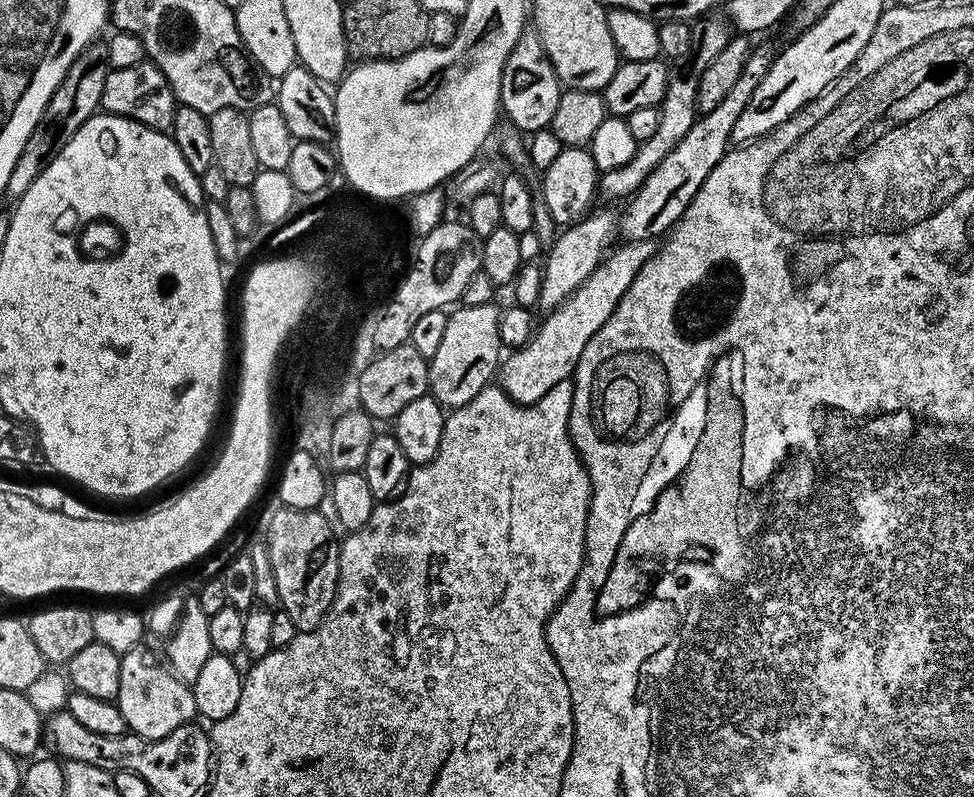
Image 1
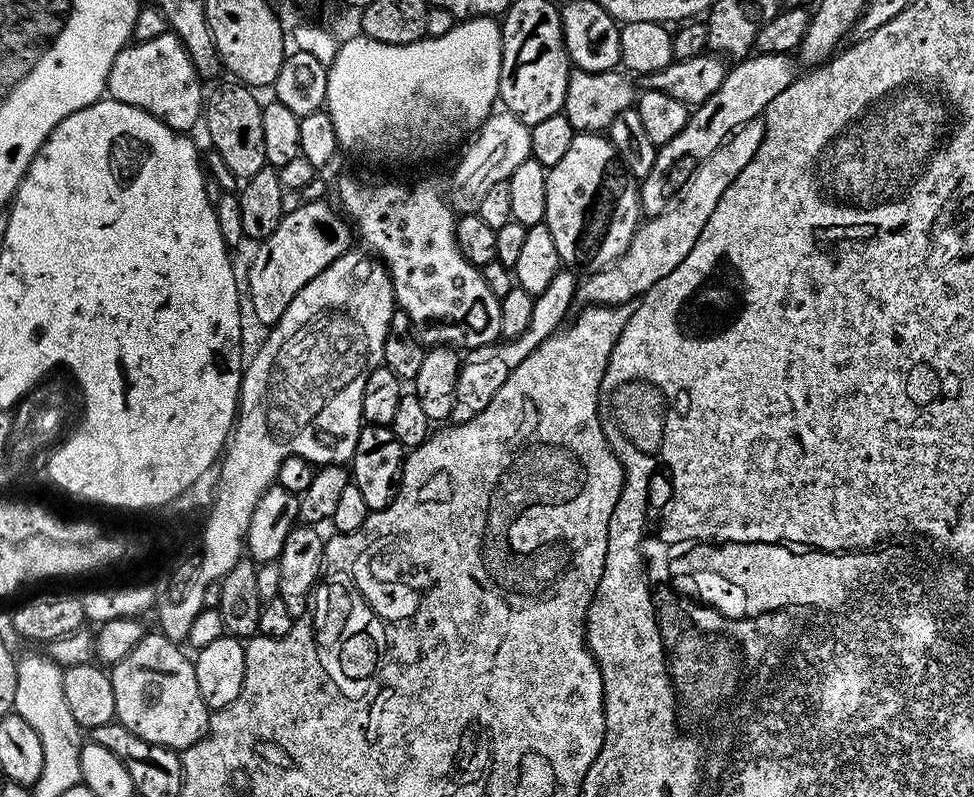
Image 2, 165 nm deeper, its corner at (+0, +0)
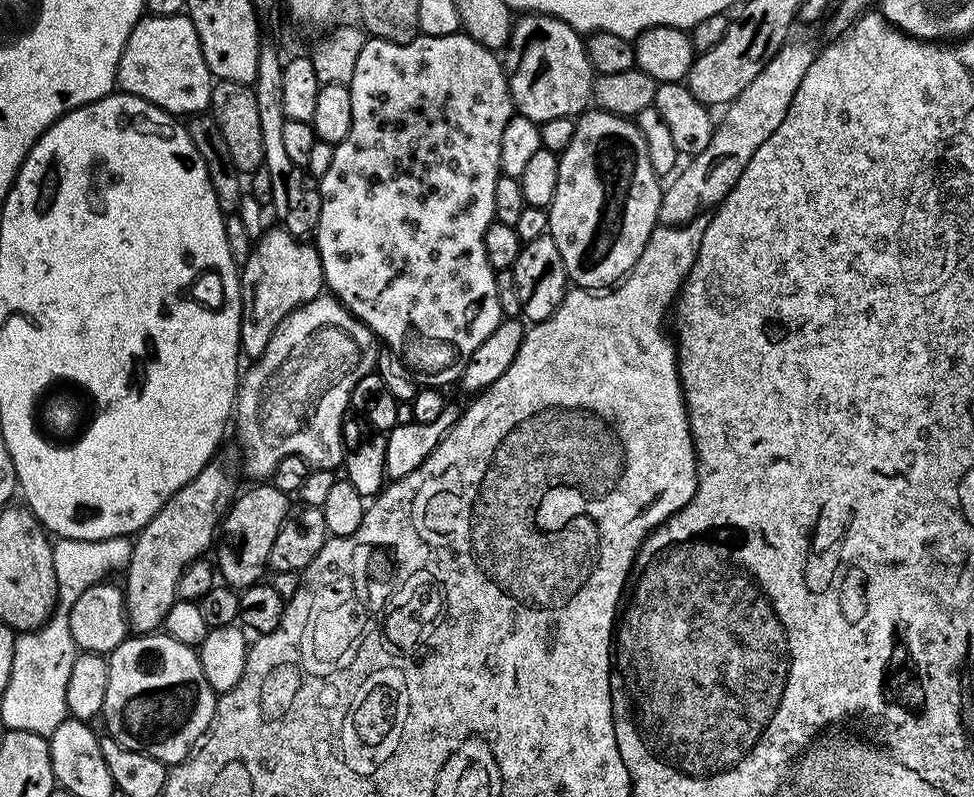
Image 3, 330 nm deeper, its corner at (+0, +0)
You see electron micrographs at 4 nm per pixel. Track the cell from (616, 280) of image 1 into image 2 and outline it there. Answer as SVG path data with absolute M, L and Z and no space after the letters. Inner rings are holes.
M763 119L748 121L737 128L724 144L718 146L694 170L691 180L664 213L647 217L641 223L626 254L622 254L618 262L601 272L592 272L589 280L579 285L579 295L584 295L588 299L587 303L592 306L624 306L629 303L627 300L635 301L648 292L650 286L666 278L666 274L670 274L670 270L674 270L674 266L678 266L678 262L682 262L682 258L694 250L694 242L698 242L698 234L702 234L710 214L714 214L714 206L722 202L722 194L726 194L730 182L734 182L734 178L746 170L750 158L758 154L758 146L762 146L763 137Z

